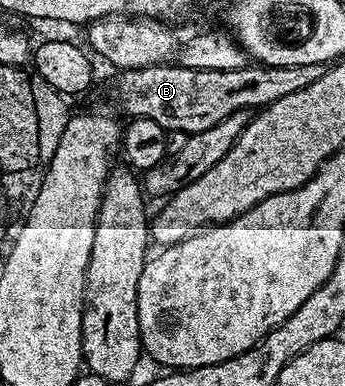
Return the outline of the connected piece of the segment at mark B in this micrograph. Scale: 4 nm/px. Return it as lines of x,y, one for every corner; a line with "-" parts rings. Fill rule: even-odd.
175,64
138,67
136,70
125,70
116,82
116,102
120,110
132,118
149,118
154,120
163,130
177,130
188,135
206,132
206,128
214,128
214,124
222,124
228,116
239,110
257,111
259,108
274,104
274,100
282,100
282,96
290,96
290,92
298,92
306,88
306,84
314,84
318,76
325,72
325,64
302,64
301,66
266,66
250,64
246,68
234,68
234,72
210,72
182,68

